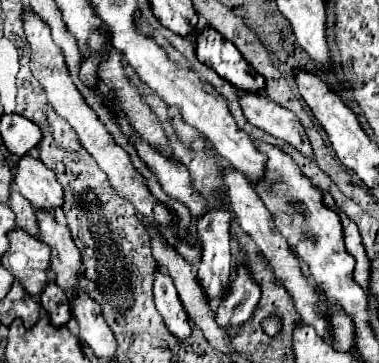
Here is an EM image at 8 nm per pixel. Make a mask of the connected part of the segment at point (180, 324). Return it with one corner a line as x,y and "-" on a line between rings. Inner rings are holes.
156,272
154,278
154,304
158,314
162,316
166,328
178,336
178,338
188,338
192,332
190,320
186,316
186,310
182,308
182,302
178,298
178,292
170,280
168,274

